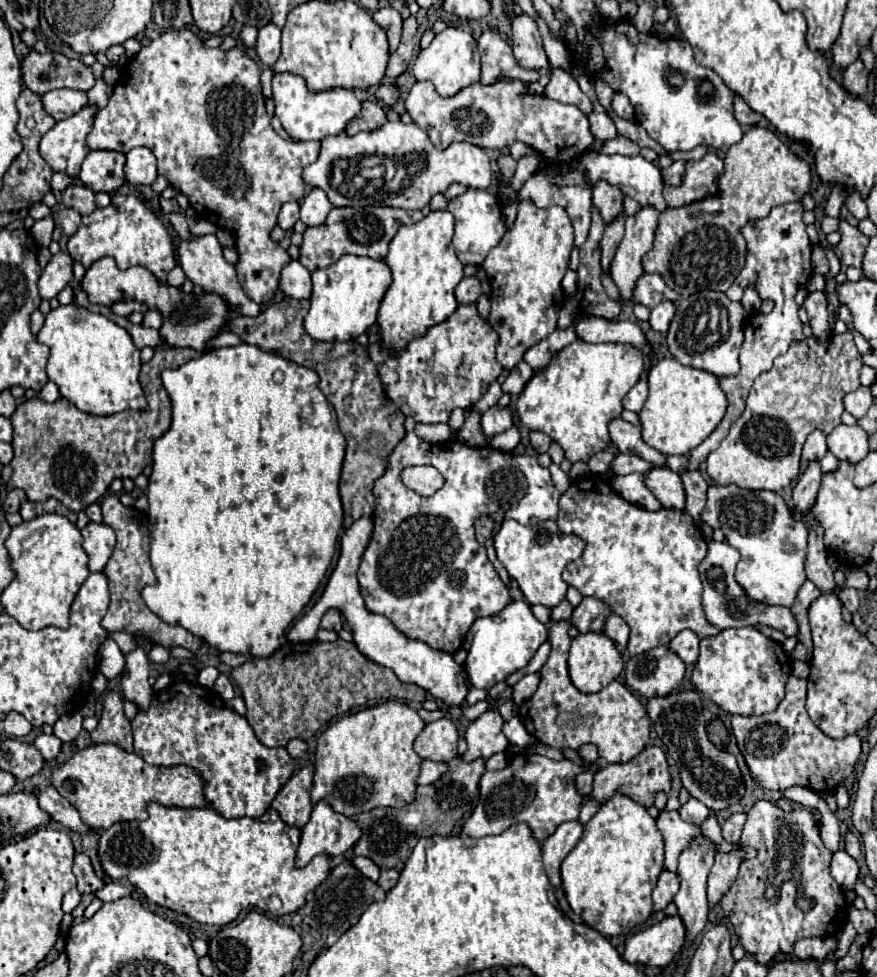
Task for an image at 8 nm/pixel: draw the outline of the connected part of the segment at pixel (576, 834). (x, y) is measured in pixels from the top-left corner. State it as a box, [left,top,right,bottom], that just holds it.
[541,821,583,889]

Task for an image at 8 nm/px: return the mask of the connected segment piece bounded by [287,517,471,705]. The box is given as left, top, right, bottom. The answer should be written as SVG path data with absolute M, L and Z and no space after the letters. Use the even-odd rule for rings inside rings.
M361 517L357 519L343 535L341 535L341 553L339 553L339 561L325 585L325 591L323 595L319 597L319 601L291 627L291 631L287 633L287 639L293 641L293 643L299 643L299 641L313 641L315 635L317 635L317 629L319 629L319 621L321 621L321 613L325 613L327 609L335 607L339 609L349 627L351 627L351 633L353 633L353 641L357 643L359 651L383 665L383 667L389 667L401 681L407 681L407 683L415 683L419 685L421 689L429 691L435 699L441 699L445 701L447 705L463 705L465 701L465 695L467 691L471 689L469 681L467 681L467 673L465 669L455 663L455 659L449 655L449 653L443 653L443 651L437 651L421 641L413 641L413 639L407 639L385 615L377 615L377 613L371 613L365 609L365 603L363 603L363 597L359 593L359 583L357 583L357 569L359 569L359 563L361 563L361 555L363 551L367 549L369 545L369 539L371 539L371 533L373 533L373 521L371 517Z

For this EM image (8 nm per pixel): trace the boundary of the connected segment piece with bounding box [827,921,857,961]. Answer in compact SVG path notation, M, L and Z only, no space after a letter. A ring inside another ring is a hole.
M847 921L847 923L839 929L839 945L837 945L837 951L835 951L833 955L829 955L827 959L829 959L829 961L837 961L837 959L841 959L841 957L847 953L847 949L849 949L851 941L855 939L855 935L857 935L855 927Z

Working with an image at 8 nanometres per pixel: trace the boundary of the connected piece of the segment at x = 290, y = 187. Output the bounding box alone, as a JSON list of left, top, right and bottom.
[87,29,321,305]

